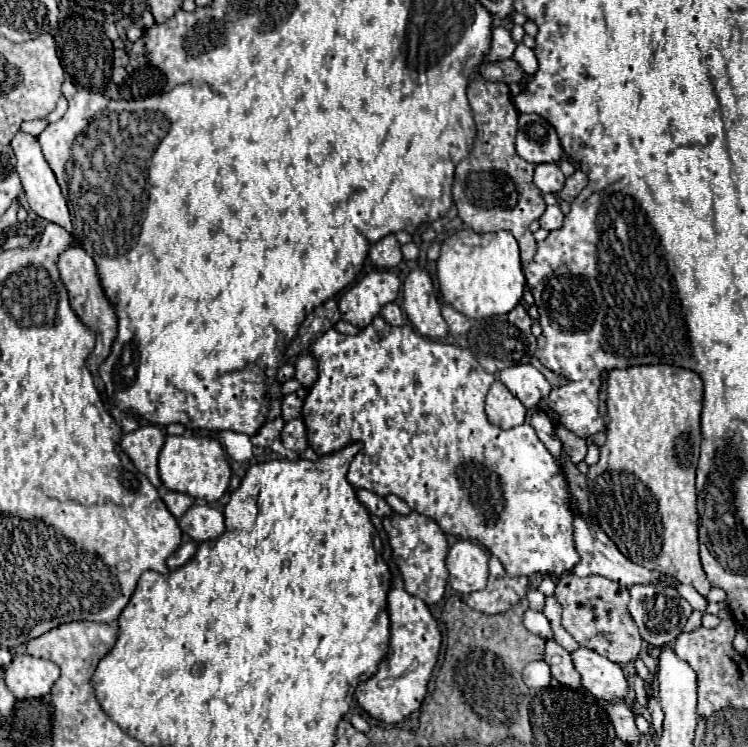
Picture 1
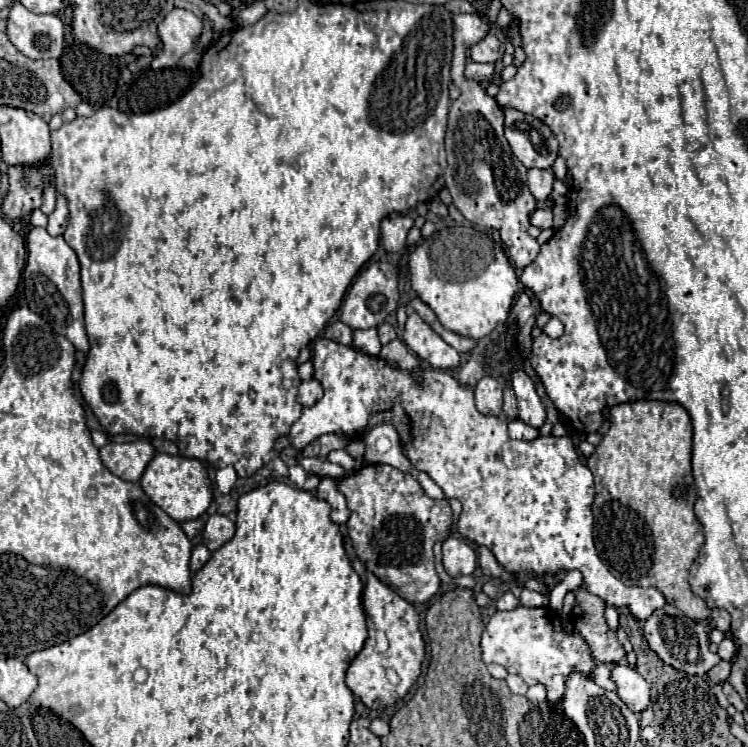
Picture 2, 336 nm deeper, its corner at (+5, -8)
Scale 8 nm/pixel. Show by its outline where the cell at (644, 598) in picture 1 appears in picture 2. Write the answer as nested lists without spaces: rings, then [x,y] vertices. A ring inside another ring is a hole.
[[[665,604],[661,610],[655,610],[645,622],[643,622],[643,634],[645,634],[645,640],[649,644],[649,648],[669,666],[673,666],[675,670],[681,670],[681,672],[687,672],[687,674],[707,674],[715,664],[721,662],[719,654],[713,654],[709,652],[709,630],[707,626],[703,626],[701,622],[697,620],[691,620],[691,626],[689,626],[689,618],[677,610],[677,606],[673,604]]]

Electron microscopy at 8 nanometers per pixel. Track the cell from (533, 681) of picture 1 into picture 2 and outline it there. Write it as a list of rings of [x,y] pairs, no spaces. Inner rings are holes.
[[[509,674],[509,676],[505,678],[505,682],[507,682],[507,686],[511,688],[513,694],[527,694],[527,684],[525,684],[525,680],[523,680],[521,676]]]

